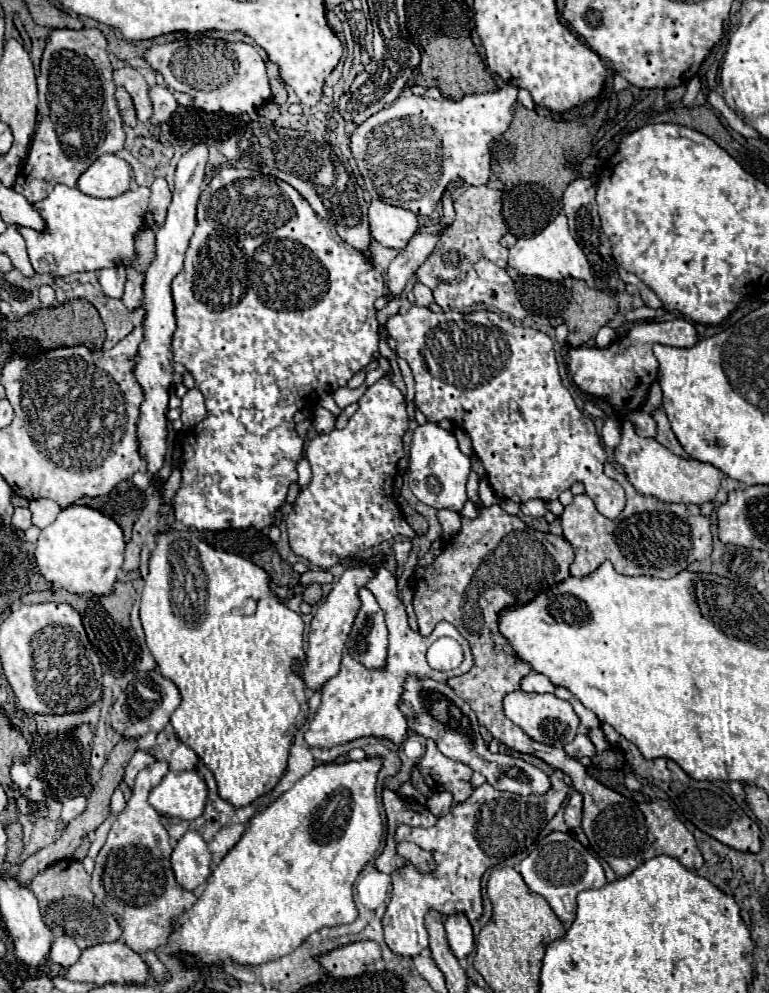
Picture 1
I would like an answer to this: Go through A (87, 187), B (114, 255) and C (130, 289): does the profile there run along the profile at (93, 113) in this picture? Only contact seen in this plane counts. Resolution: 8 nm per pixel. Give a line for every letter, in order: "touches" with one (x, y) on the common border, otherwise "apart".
A: touches (91, 164)
B: touches (53, 188)
C: apart

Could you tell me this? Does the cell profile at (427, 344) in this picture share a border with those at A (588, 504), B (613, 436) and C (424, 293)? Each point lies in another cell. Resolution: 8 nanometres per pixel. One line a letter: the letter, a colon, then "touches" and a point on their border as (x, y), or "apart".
A: touches (619, 485)
B: touches (601, 440)
C: touches (422, 305)

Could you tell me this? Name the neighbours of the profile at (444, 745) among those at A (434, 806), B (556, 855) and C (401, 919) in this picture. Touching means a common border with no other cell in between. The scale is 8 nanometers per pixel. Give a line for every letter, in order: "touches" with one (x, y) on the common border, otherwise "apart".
A: apart
B: apart
C: touches (518, 794)

